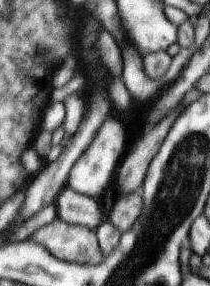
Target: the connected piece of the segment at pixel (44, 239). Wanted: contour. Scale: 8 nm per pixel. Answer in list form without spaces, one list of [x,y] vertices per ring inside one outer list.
[[[62,219],[35,231],[28,240],[46,245],[55,257],[68,262],[99,265],[105,260],[94,230],[68,225]]]

